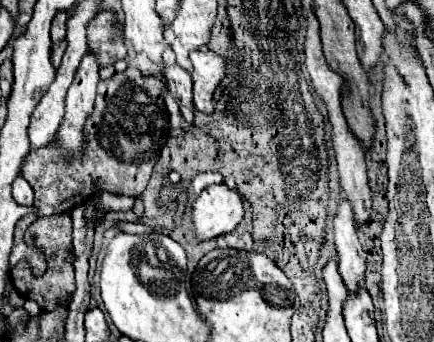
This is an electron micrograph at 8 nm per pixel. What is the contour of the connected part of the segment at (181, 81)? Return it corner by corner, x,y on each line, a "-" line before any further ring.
166,64
164,66
164,78
166,86
170,88
172,96
176,98
182,116
188,124
192,124
194,118
194,106
192,106
192,78
190,72
180,68
178,64

